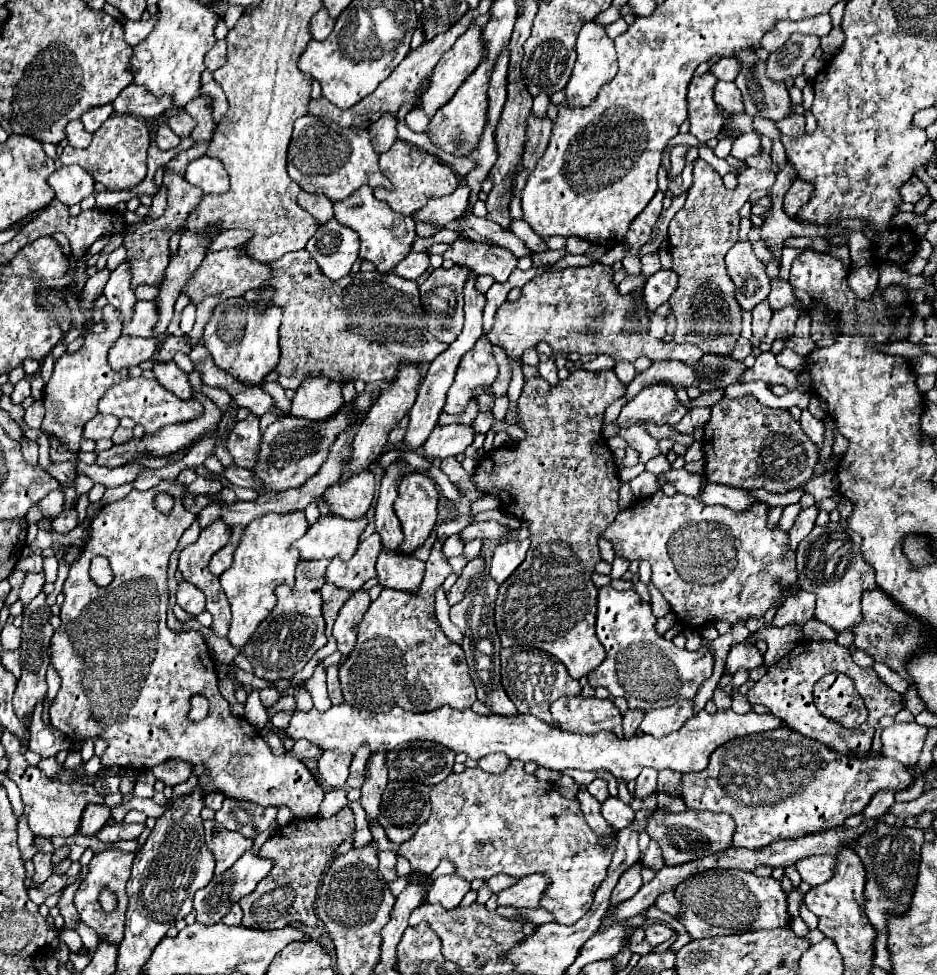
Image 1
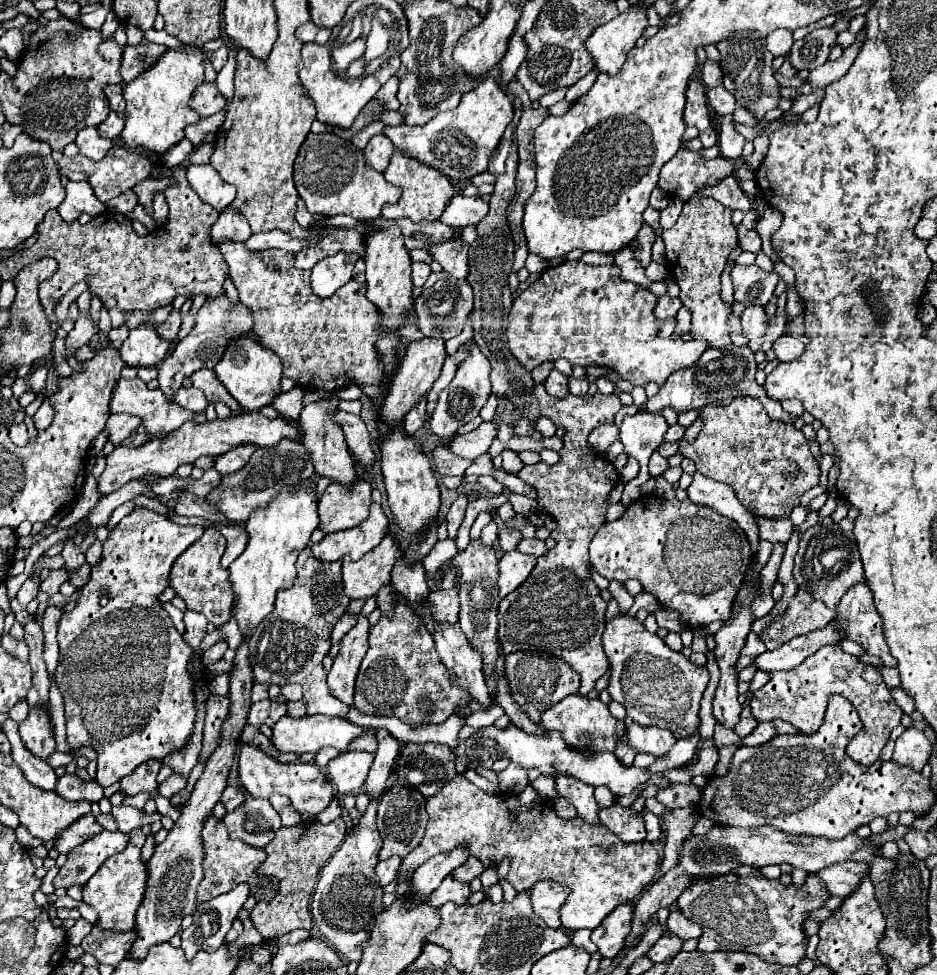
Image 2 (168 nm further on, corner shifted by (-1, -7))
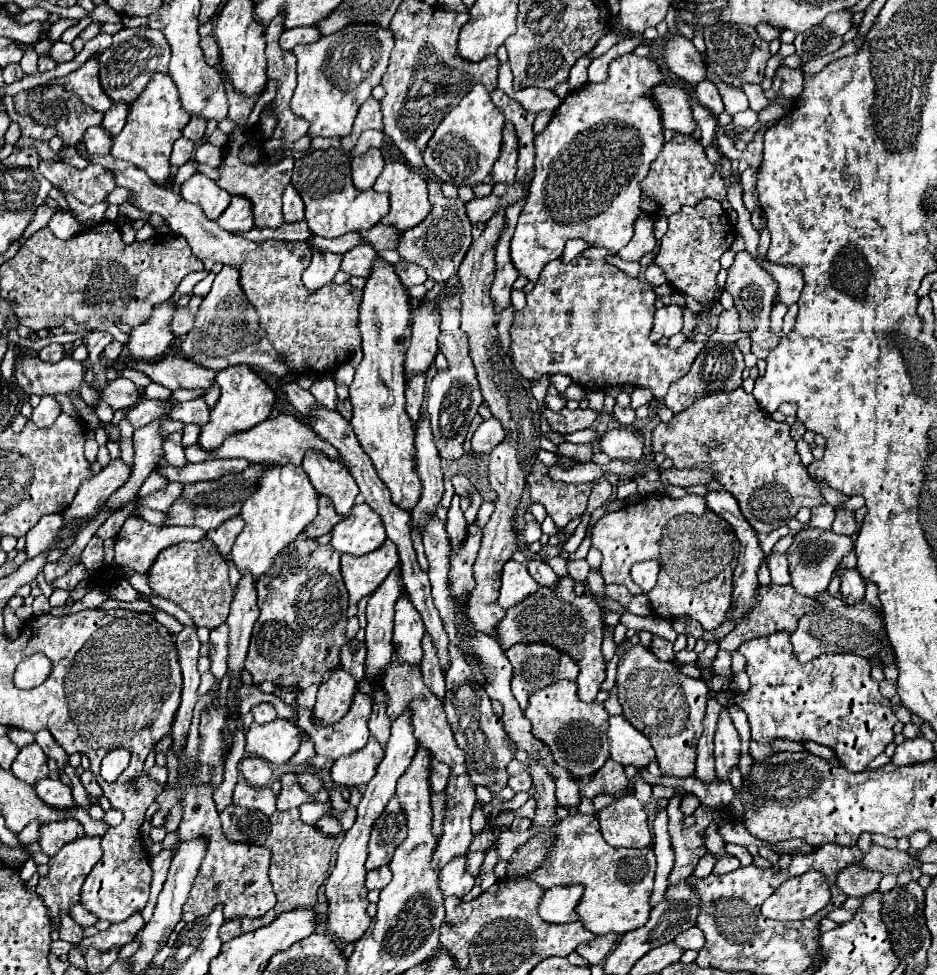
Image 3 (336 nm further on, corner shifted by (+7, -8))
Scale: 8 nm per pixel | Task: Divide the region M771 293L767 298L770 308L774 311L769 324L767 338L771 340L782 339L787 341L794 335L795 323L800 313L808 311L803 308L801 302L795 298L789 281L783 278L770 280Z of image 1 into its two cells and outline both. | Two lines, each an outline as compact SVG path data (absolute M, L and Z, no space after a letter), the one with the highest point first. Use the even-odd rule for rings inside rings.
M773 278L770 280L771 285L771 293L769 293L769 297L767 298L767 302L769 302L770 308L773 311L779 311L783 308L786 308L790 305L797 307L799 313L806 313L808 311L803 308L801 302L795 298L795 294L793 294L793 289L789 281L783 280L783 278Z
M792 305L779 311L774 311L769 324L767 338L771 340L782 339L787 341L794 335L795 323L800 313L797 307Z

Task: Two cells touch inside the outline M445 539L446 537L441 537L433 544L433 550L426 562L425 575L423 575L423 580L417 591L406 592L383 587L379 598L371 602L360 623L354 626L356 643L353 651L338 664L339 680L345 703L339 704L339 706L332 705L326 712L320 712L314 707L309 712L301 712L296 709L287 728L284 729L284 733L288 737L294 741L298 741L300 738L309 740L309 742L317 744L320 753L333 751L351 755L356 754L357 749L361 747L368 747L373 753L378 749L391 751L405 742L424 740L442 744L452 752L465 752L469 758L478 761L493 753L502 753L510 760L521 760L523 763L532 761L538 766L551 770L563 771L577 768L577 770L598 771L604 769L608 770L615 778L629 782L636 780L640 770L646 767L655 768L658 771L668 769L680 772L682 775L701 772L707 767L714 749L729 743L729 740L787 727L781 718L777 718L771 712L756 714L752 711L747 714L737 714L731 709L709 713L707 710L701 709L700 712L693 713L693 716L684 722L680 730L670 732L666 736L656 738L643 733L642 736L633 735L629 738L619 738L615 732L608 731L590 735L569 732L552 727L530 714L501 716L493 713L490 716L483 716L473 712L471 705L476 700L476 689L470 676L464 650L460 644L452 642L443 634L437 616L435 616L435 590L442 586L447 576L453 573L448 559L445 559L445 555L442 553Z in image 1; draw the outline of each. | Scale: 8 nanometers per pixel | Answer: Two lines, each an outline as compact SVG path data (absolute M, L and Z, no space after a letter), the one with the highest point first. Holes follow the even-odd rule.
M441 537L433 544L433 550L426 562L425 575L417 591L406 592L383 587L379 598L371 602L360 623L354 626L356 643L353 651L338 664L345 703L371 713L387 713L395 707L422 713L431 712L443 705L463 711L471 709L471 705L476 700L476 689L470 676L464 650L460 644L452 642L443 634L435 616L435 590L442 586L447 576L453 573L448 559L445 559L442 553L445 539L446 537Z
M352 704L332 705L326 712L312 708L309 712L295 710L284 733L294 741L304 738L317 744L320 753L356 754L357 749L368 747L371 753L378 749L391 751L405 742L429 741L442 744L449 751L464 753L474 760L493 753L502 753L510 760L535 762L538 766L551 770L608 770L615 778L629 782L639 777L643 768L668 769L680 774L701 772L707 767L714 749L742 736L778 730L787 724L771 712L768 714L737 714L731 710L717 710L709 713L701 709L686 720L680 730L666 736L646 735L619 738L615 732L601 731L586 735L552 727L530 714L501 716L495 713L483 716L471 709L459 710L443 705L431 712L414 713L395 707L387 713L371 713Z

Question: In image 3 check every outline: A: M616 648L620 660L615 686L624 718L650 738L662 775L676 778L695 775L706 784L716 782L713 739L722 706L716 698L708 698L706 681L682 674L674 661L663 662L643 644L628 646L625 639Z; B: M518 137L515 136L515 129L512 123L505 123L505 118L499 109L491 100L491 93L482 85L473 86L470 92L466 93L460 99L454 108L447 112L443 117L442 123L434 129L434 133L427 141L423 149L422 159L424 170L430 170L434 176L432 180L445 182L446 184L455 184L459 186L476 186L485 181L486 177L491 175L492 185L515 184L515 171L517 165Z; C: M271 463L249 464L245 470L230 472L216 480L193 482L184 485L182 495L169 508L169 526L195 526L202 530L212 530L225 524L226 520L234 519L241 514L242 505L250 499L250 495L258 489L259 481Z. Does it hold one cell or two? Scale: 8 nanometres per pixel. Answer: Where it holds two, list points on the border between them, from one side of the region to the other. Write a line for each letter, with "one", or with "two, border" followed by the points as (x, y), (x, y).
A: two, border (708, 698), (701, 720), (702, 730), (696, 743), (694, 774)
B: two, border (505, 123), (501, 129), (500, 151), (493, 163), (491, 174)
C: one

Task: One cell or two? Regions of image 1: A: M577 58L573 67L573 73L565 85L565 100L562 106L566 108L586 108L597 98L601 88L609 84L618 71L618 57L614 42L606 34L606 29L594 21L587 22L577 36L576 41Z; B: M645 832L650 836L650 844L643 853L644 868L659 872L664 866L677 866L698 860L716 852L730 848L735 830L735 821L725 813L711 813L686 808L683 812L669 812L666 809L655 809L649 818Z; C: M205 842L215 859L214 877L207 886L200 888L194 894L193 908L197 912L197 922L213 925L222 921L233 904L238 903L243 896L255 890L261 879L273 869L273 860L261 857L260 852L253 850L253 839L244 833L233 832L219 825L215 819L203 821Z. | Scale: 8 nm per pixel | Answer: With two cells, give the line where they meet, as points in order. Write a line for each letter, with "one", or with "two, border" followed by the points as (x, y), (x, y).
A: one
B: two, border (651, 841), (653, 840), (659, 846), (662, 860), (666, 864)
C: two, border (251, 848), (241, 855), (229, 868), (220, 874), (214, 875)

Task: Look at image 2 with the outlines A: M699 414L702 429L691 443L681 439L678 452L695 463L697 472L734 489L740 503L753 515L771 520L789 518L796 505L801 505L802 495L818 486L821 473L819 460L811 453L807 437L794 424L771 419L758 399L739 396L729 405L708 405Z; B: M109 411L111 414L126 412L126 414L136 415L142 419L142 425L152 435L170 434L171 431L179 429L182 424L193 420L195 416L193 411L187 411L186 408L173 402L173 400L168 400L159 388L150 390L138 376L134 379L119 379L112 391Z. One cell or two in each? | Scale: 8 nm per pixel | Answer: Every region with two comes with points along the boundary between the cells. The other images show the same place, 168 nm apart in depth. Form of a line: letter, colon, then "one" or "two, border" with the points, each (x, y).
A: one
B: one

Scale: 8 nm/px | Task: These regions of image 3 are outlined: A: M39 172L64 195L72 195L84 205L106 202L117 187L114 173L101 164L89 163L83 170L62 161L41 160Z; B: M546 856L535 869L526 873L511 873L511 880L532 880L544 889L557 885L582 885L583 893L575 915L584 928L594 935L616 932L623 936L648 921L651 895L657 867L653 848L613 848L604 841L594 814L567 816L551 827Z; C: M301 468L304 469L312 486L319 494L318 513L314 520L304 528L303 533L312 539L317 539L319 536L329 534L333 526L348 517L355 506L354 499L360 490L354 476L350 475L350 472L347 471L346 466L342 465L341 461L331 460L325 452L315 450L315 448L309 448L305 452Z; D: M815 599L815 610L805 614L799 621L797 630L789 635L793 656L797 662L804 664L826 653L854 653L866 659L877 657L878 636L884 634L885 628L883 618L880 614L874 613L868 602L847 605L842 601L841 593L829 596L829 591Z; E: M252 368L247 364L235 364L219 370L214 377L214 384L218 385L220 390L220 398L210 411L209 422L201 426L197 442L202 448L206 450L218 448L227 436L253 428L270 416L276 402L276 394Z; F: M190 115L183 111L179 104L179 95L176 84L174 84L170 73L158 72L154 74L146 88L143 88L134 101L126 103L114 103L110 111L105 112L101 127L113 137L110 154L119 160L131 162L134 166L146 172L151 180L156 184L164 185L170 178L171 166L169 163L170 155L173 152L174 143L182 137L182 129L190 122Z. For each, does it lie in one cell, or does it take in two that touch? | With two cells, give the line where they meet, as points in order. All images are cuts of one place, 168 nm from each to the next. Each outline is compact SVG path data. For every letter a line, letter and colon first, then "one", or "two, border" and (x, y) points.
A: one
B: one
C: two, border (319, 495), (325, 495), (333, 506), (345, 516)
D: one
E: one
F: two, border (129, 104), (126, 108), (123, 127), (112, 136)

